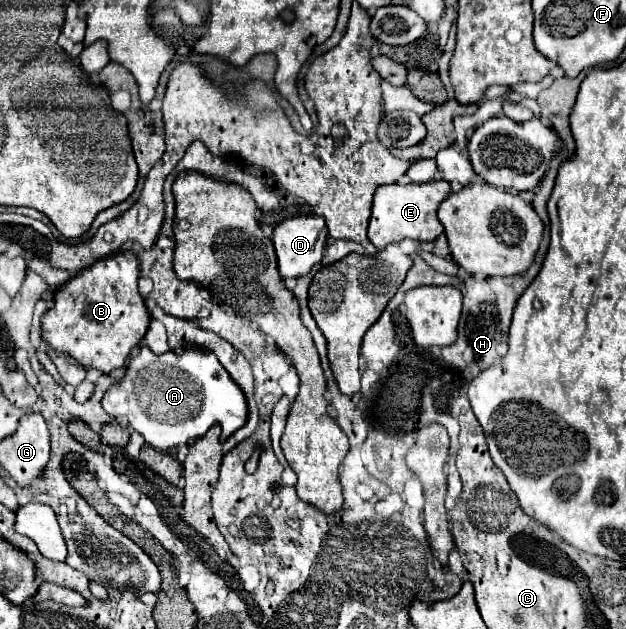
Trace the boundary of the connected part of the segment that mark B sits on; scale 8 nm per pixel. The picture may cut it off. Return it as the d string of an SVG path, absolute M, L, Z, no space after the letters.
M132 251L106 255L84 267L76 277L58 287L54 307L42 315L42 339L54 349L70 355L86 369L110 373L124 367L130 351L142 341L150 325L144 299L138 293L138 259Z

